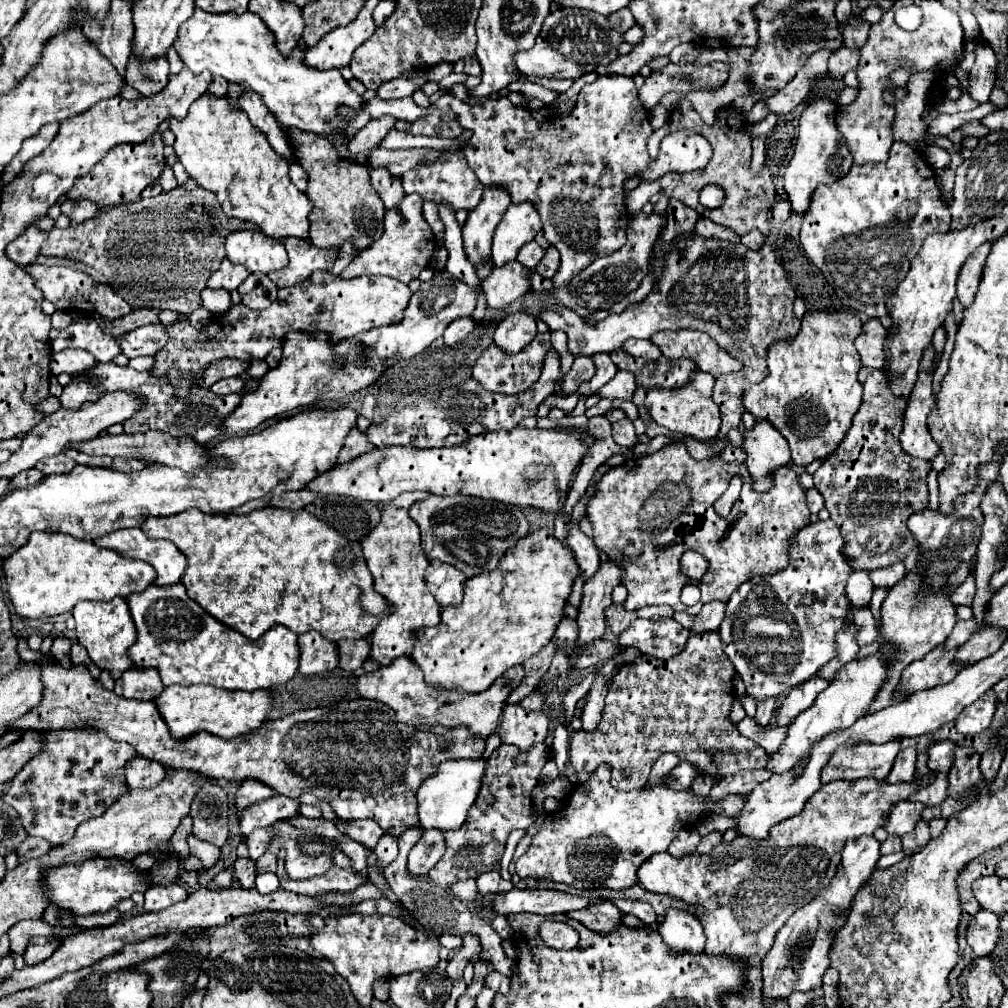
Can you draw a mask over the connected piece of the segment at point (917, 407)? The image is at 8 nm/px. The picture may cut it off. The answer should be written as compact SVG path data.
M930 346L926 354L930 354L932 358L924 358L920 362L918 380L916 380L916 386L912 390L912 400L908 400L908 406L904 412L904 428L900 434L900 444L908 456L932 460L940 452L940 448L932 440L932 436L928 432L928 424L926 424L926 418L934 406L932 404L934 402L932 372L936 368L934 348Z

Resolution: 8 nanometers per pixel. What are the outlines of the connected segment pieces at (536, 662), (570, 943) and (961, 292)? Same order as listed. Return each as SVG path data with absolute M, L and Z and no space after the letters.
M548 642L548 646L544 646L538 654L534 654L530 660L524 662L526 676L524 676L524 680L520 682L520 686L510 694L510 698L508 698L510 704L520 702L524 696L528 696L528 692L532 692L532 690L540 684L542 676L548 672L548 668L550 668L550 664L552 664L552 658L554 658L554 654L556 654L556 648L554 648L554 646L556 646L554 642Z
M544 920L540 924L540 936L542 940L546 940L550 948L556 948L556 950L572 950L578 944L578 932L566 922Z
M982 244L980 248L976 248L976 252L972 252L972 256L968 256L968 260L964 262L960 276L958 276L958 300L960 304L964 304L964 308L968 308L976 296L976 288L980 284L980 272L984 268L984 260L990 252L992 244Z

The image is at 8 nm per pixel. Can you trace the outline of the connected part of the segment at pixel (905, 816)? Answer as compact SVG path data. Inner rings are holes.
M910 800L896 804L890 812L890 820L884 826L884 830L888 834L894 834L894 836L904 836L904 834L912 832L916 822L920 820L922 810L924 810L922 804L916 804L916 802L910 802Z

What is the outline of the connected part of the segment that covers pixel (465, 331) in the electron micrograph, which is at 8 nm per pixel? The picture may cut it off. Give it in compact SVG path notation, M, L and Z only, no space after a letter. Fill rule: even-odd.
M462 316L460 320L452 320L452 324L448 324L448 328L444 330L444 344L446 346L452 346L460 340L464 340L470 332L474 330L474 322L472 322L472 316Z

